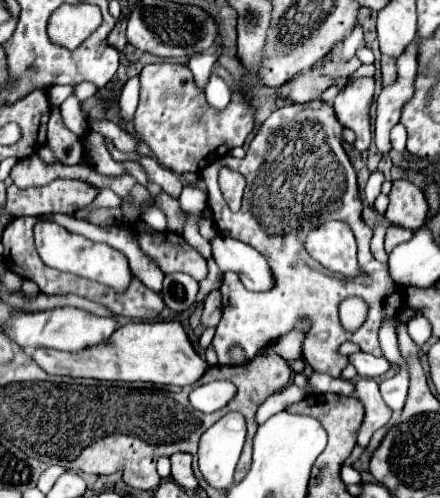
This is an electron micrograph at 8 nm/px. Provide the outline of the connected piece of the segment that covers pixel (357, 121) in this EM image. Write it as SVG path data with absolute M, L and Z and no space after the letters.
M357 78L345 84L333 104L337 120L355 132L355 148L359 152L367 150L371 144L371 136L367 136L367 102L373 98L373 92L375 78Z

